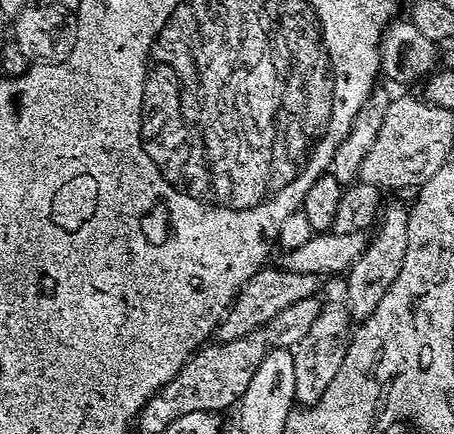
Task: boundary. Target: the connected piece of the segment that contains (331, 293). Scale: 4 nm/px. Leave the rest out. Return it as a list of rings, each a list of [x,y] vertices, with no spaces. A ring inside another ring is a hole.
[[[333,277],[323,289],[324,304],[321,315],[311,327],[308,334],[301,343],[293,347],[295,361],[295,401],[303,407],[315,405],[316,401],[324,394],[326,387],[329,387],[341,362],[345,359],[345,351],[348,350],[350,341],[351,323],[350,310],[347,302],[347,282],[344,278]]]

